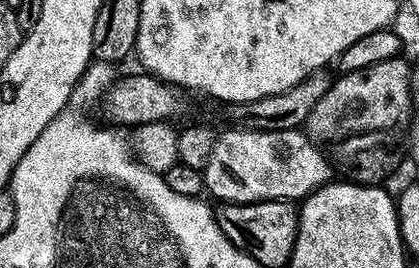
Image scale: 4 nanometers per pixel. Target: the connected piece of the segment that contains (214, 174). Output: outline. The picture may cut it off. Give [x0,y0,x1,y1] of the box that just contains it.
[204,127,330,205]

